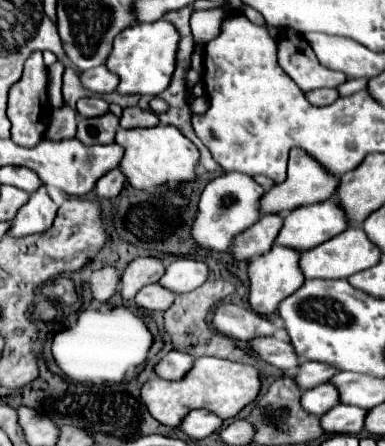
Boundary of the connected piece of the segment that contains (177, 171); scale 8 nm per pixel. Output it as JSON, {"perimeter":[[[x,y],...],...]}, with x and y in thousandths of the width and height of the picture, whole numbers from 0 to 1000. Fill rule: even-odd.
{"perimeter":[[[405,280],[384,289],[306,289],[301,321],[317,325],[327,339],[312,374],[348,424],[395,428],[436,410],[509,406],[509,370],[519,361],[519,339],[452,280]]]}

